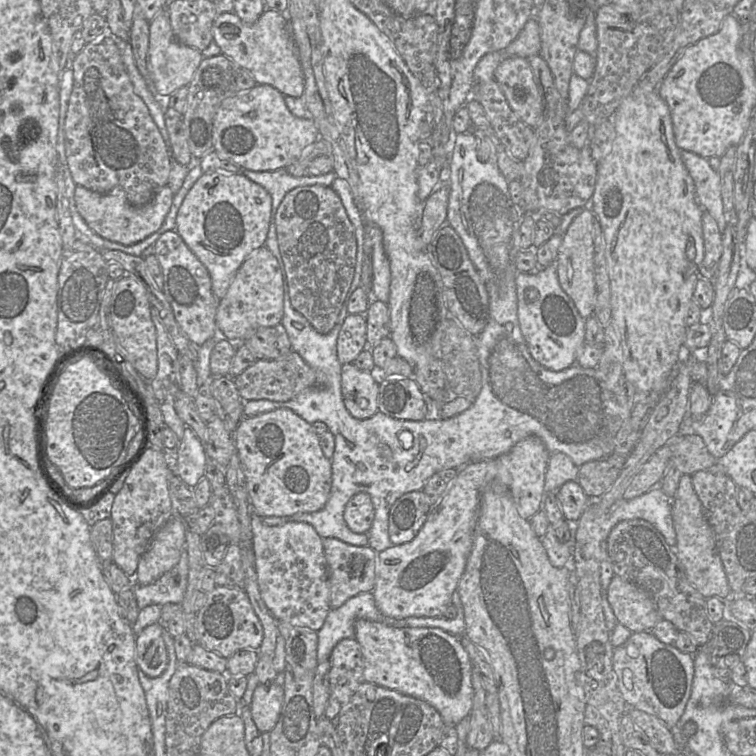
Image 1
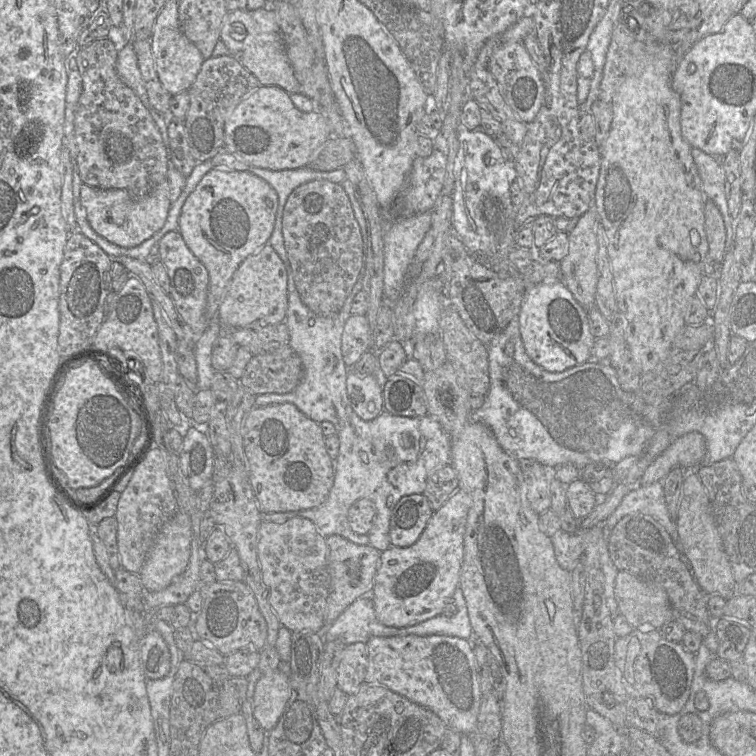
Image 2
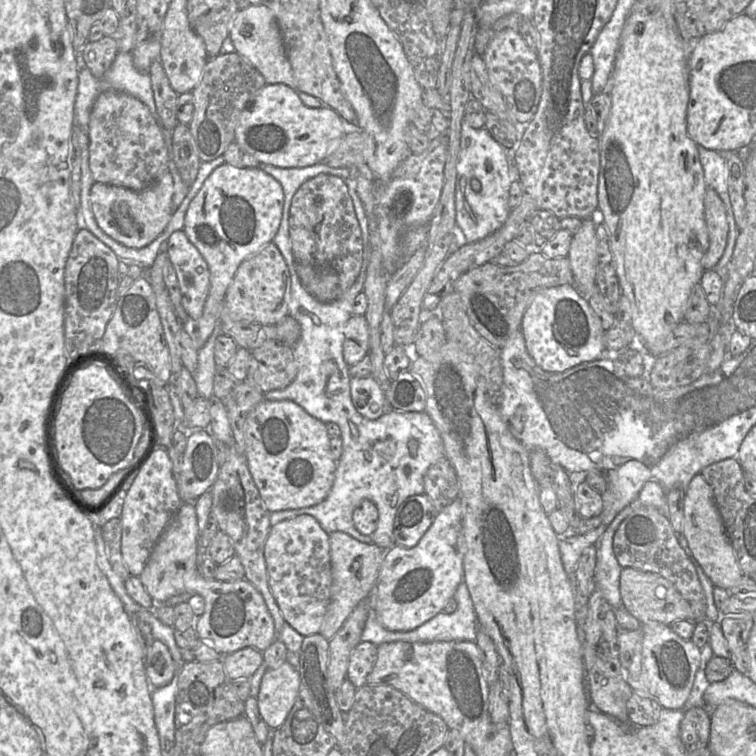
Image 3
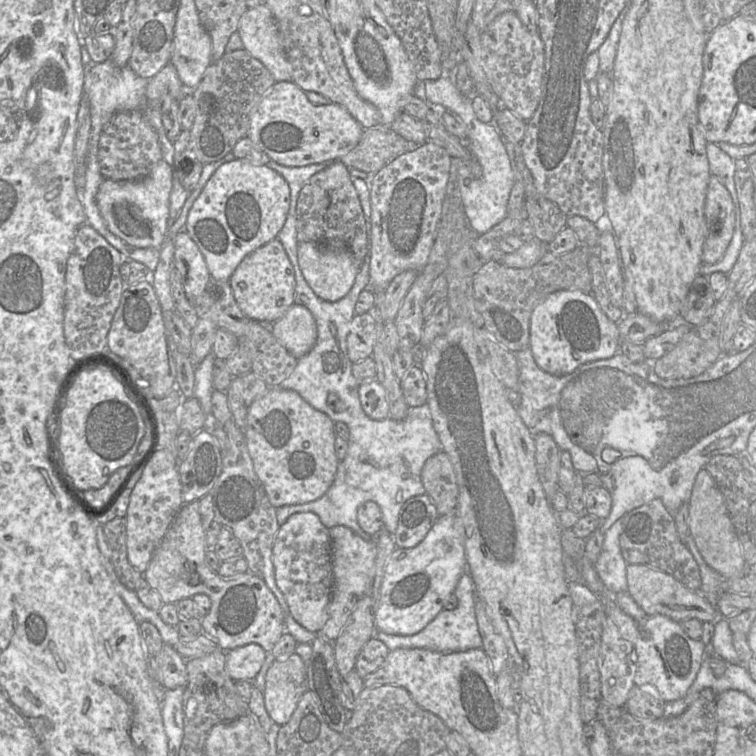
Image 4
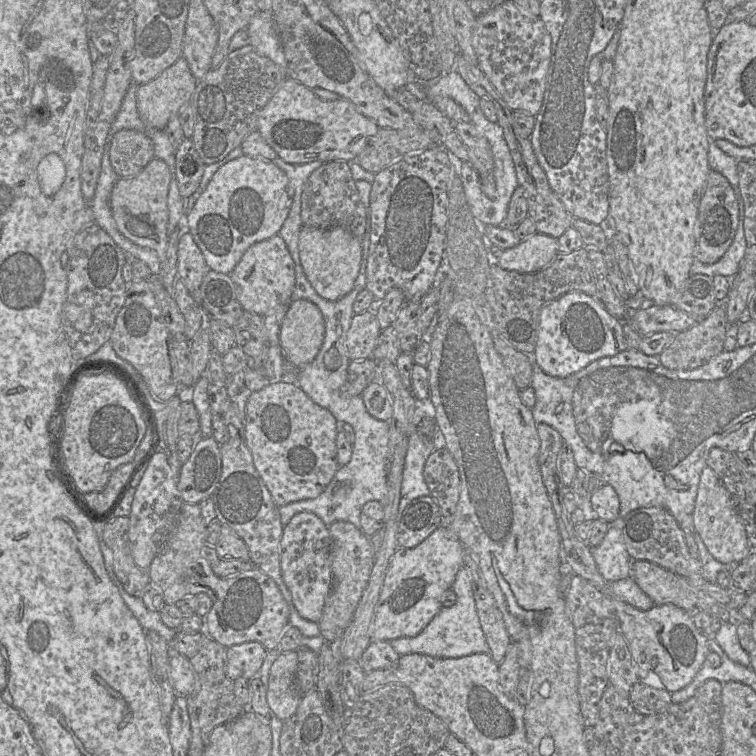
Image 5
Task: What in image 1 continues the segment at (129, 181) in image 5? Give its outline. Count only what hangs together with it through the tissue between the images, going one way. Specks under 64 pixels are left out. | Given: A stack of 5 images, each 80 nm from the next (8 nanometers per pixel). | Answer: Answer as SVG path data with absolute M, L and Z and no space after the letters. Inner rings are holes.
M77 185L74 201L77 211L96 234L109 241L132 245L159 230L169 212L173 196L171 189L166 185L154 195L149 203L135 207L129 204L126 193L120 186L101 194Z

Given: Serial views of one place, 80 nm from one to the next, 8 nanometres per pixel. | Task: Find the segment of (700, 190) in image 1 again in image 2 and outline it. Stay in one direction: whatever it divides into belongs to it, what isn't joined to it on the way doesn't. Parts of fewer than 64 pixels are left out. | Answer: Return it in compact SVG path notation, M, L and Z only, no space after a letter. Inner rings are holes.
M691 148L691 156L701 179L705 197L718 207L726 229L726 236L733 236L727 198L725 194L725 171L714 157L698 148Z

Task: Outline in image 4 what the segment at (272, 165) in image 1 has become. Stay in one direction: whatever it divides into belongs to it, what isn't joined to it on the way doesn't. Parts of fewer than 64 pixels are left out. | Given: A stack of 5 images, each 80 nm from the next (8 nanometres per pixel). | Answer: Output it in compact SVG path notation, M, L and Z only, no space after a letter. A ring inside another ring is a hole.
M293 81L276 82L252 110L247 137L272 161L306 166L337 161L359 143L364 128L341 105L314 105Z

